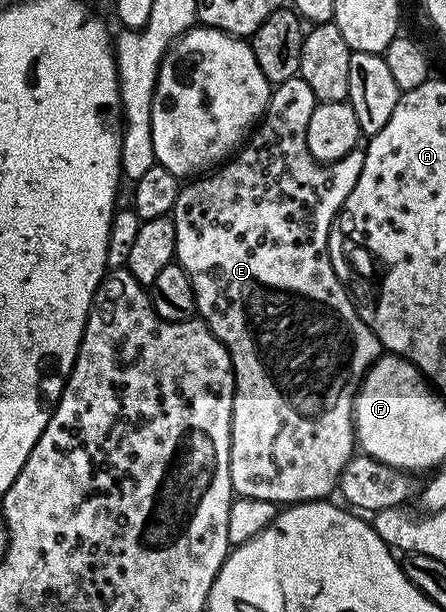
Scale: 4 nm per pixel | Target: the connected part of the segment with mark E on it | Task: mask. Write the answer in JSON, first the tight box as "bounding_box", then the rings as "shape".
{"bounding_box":[170,77,382,505],"shape":[[[297,77],[290,81],[286,81],[285,83],[275,84],[272,96],[268,99],[268,110],[265,111],[263,119],[260,120],[251,138],[247,140],[246,146],[243,150],[241,150],[235,157],[229,158],[219,169],[213,170],[211,173],[205,174],[203,177],[196,177],[191,181],[185,182],[178,193],[178,201],[174,204],[170,212],[170,218],[174,221],[174,229],[176,230],[175,262],[179,263],[182,269],[186,269],[186,273],[190,277],[192,288],[194,289],[196,310],[199,318],[203,319],[204,324],[212,330],[214,337],[218,337],[218,341],[222,341],[222,345],[226,345],[226,349],[230,353],[232,368],[234,369],[236,388],[234,389],[234,405],[232,406],[232,440],[230,441],[230,481],[232,482],[232,490],[237,496],[246,499],[265,499],[266,501],[270,501],[277,505],[291,504],[297,497],[304,501],[324,501],[331,496],[328,495],[331,491],[333,494],[333,492],[337,490],[342,469],[346,469],[346,465],[352,459],[352,456],[358,447],[356,441],[356,420],[354,418],[354,412],[356,410],[356,393],[360,389],[360,384],[364,382],[364,376],[367,375],[368,368],[371,367],[382,354],[382,348],[380,342],[376,340],[376,334],[374,334],[372,330],[364,324],[364,319],[360,316],[357,304],[354,302],[348,288],[344,286],[343,281],[341,281],[341,279],[339,279],[339,277],[334,273],[332,262],[328,256],[328,244],[330,242],[330,236],[328,236],[328,234],[330,234],[331,231],[334,231],[334,220],[337,218],[340,208],[344,206],[346,197],[350,197],[350,189],[354,189],[354,181],[358,181],[358,173],[362,173],[364,152],[360,149],[351,151],[346,157],[342,157],[333,163],[316,162],[316,158],[312,156],[310,149],[306,145],[306,125],[310,125],[310,113],[314,113],[317,102],[318,100],[314,97],[310,85],[306,85],[306,81],[302,78]]]}

